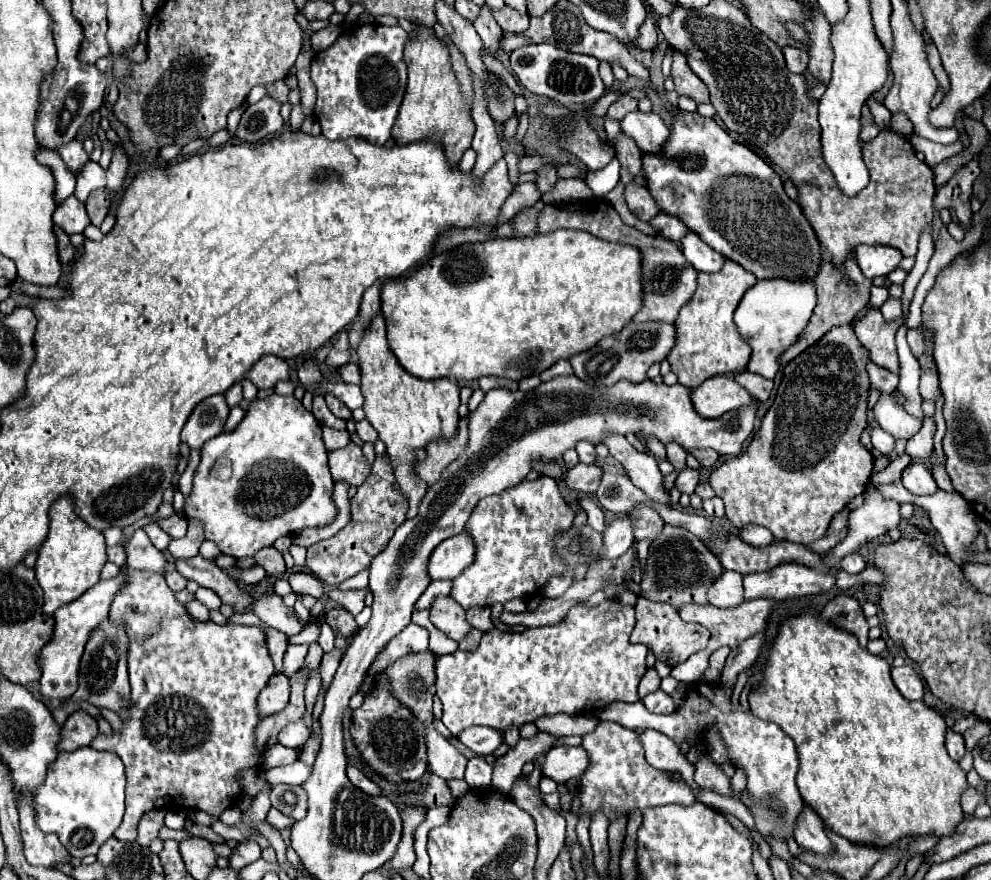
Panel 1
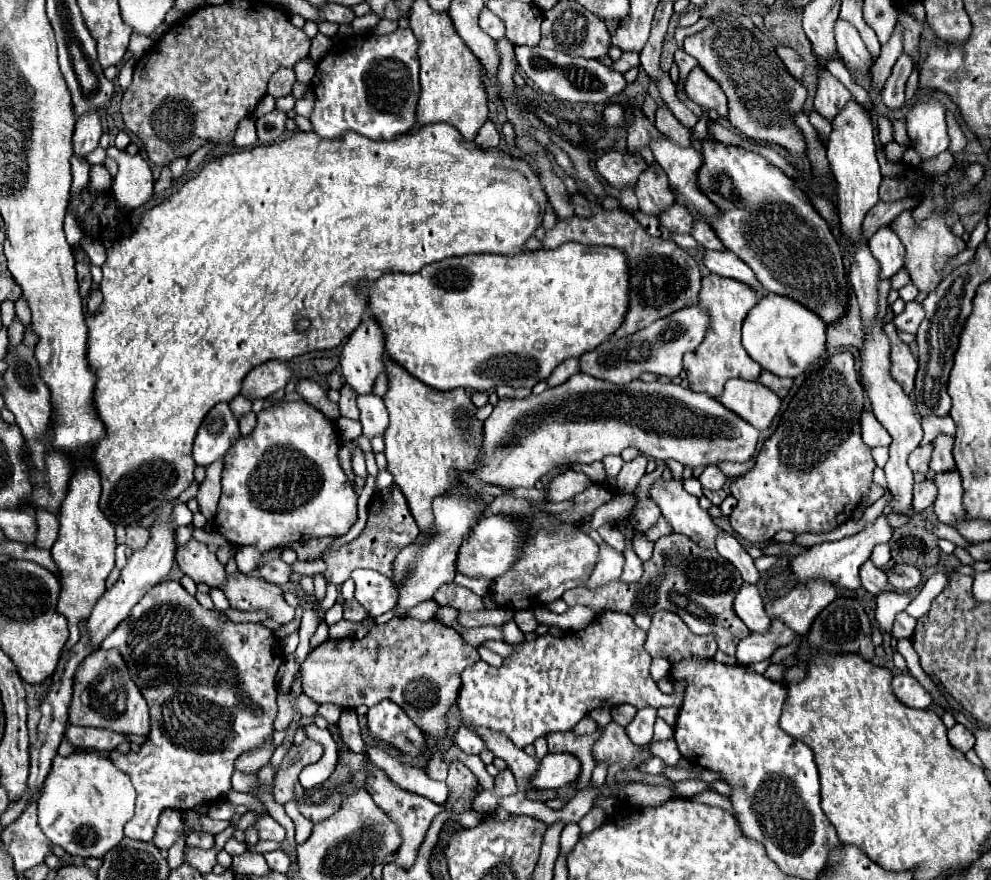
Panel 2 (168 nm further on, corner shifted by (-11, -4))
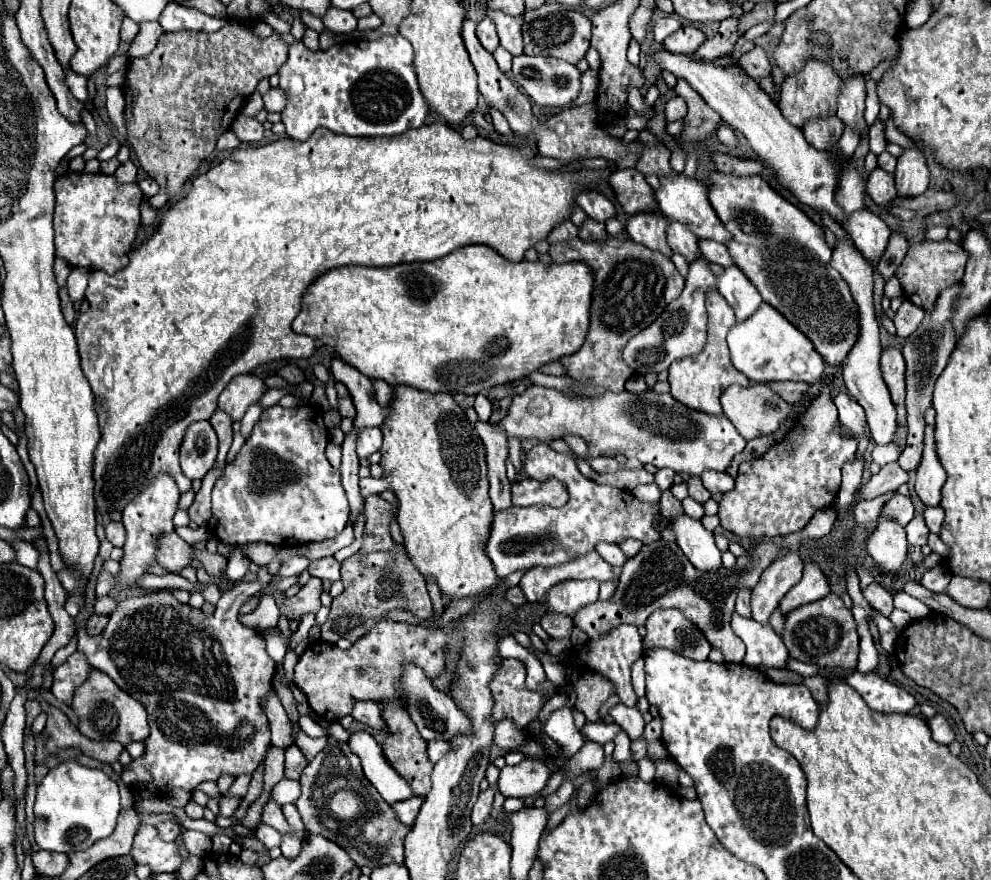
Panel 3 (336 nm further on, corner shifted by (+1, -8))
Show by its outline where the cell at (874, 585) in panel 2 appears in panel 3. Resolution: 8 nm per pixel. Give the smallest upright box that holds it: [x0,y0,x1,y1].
[863,584,893,616]

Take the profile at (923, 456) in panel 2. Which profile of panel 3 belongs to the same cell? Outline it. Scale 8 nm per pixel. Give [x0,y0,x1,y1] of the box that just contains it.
[859,462,909,500]

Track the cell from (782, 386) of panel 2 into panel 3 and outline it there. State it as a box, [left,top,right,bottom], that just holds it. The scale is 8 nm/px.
[767,382,809,404]

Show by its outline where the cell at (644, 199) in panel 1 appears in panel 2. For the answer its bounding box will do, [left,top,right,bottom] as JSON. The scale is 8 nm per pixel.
[659,204,695,234]

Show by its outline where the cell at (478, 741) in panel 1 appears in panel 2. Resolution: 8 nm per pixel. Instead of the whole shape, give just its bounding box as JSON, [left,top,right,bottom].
[451,726,485,754]

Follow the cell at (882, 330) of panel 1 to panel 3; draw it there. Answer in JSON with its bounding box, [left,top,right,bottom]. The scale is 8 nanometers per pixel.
[881,348,905,424]

